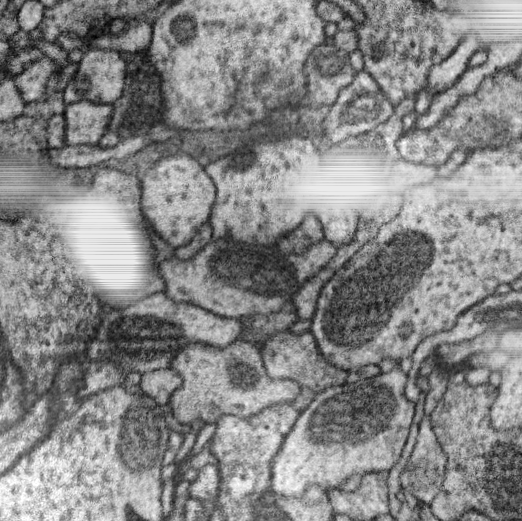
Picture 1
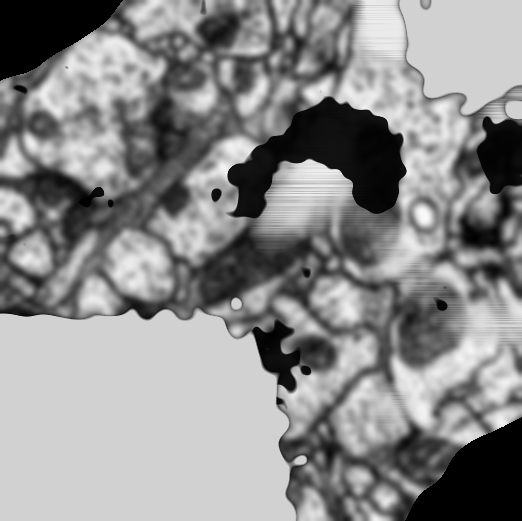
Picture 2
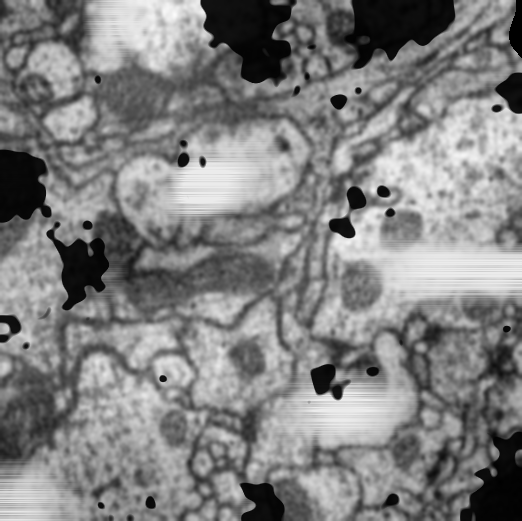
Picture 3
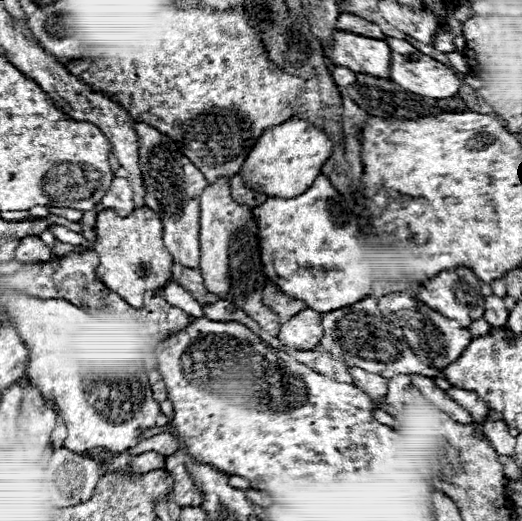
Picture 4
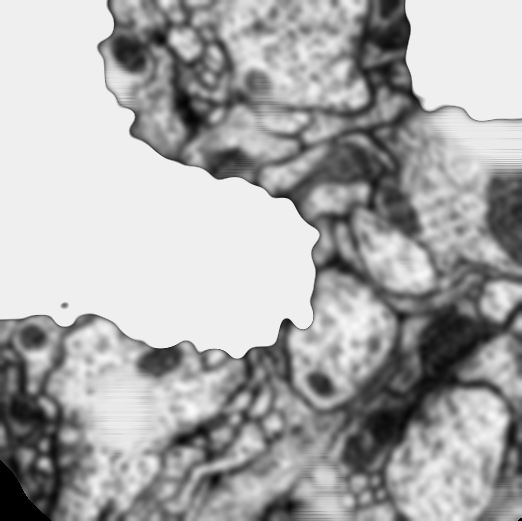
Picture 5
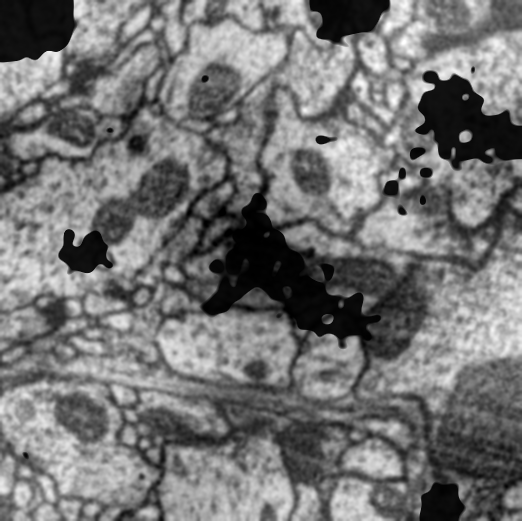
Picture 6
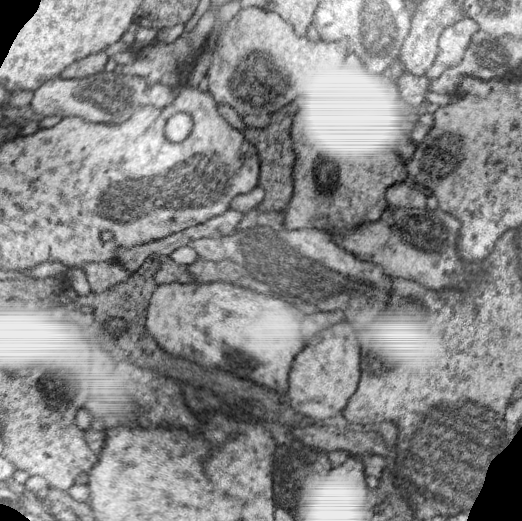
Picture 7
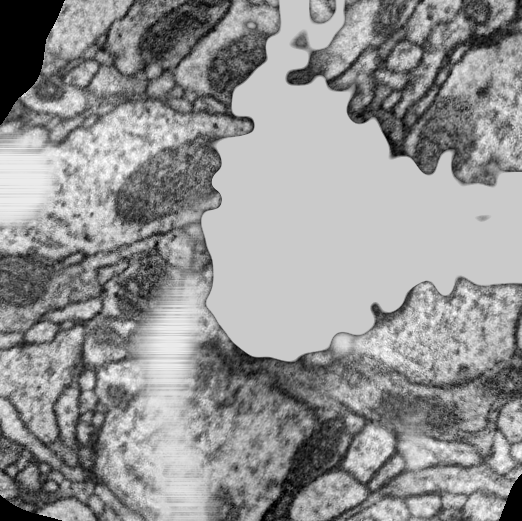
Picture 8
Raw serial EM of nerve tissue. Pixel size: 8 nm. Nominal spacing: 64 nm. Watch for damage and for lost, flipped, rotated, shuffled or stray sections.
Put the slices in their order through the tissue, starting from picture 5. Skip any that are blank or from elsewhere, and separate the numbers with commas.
5, 3, 6, 7, 2, 1, 4, 8

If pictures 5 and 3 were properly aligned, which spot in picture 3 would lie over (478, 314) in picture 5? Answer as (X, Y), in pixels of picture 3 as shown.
(102, 108)

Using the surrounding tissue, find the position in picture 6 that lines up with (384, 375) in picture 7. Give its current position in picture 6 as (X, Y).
(396, 345)

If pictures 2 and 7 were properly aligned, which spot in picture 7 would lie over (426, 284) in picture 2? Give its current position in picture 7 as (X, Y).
(233, 95)

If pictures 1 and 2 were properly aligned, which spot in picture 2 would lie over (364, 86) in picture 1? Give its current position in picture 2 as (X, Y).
(234, 65)

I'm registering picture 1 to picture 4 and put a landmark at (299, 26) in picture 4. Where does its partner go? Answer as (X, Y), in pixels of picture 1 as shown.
(47, 177)

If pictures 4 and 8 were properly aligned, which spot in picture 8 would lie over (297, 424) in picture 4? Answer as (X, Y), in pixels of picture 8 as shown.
(100, 197)

